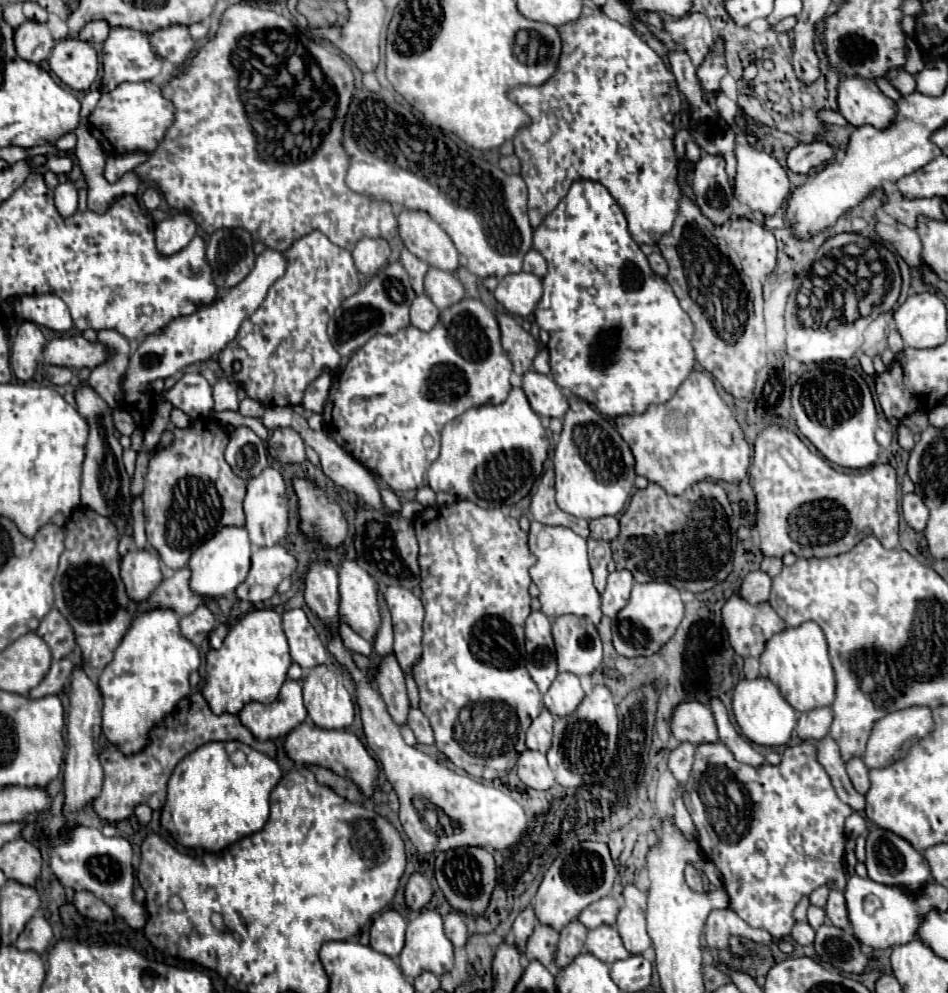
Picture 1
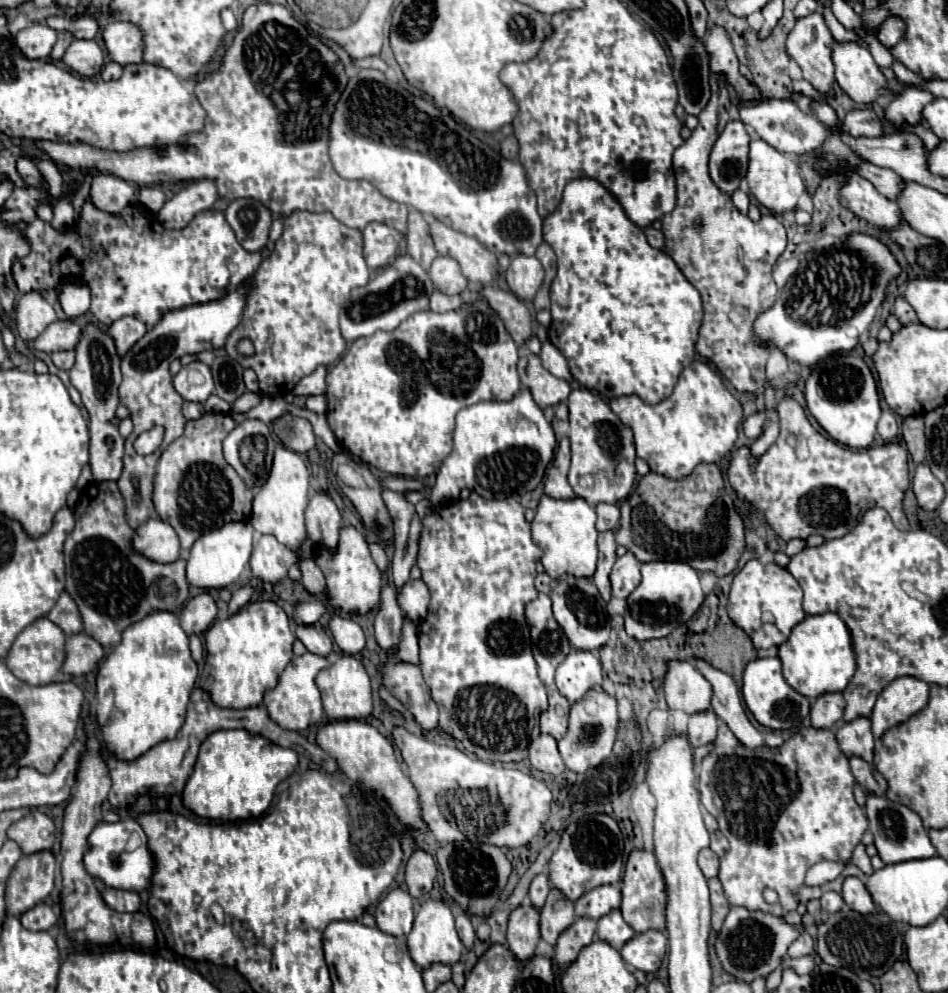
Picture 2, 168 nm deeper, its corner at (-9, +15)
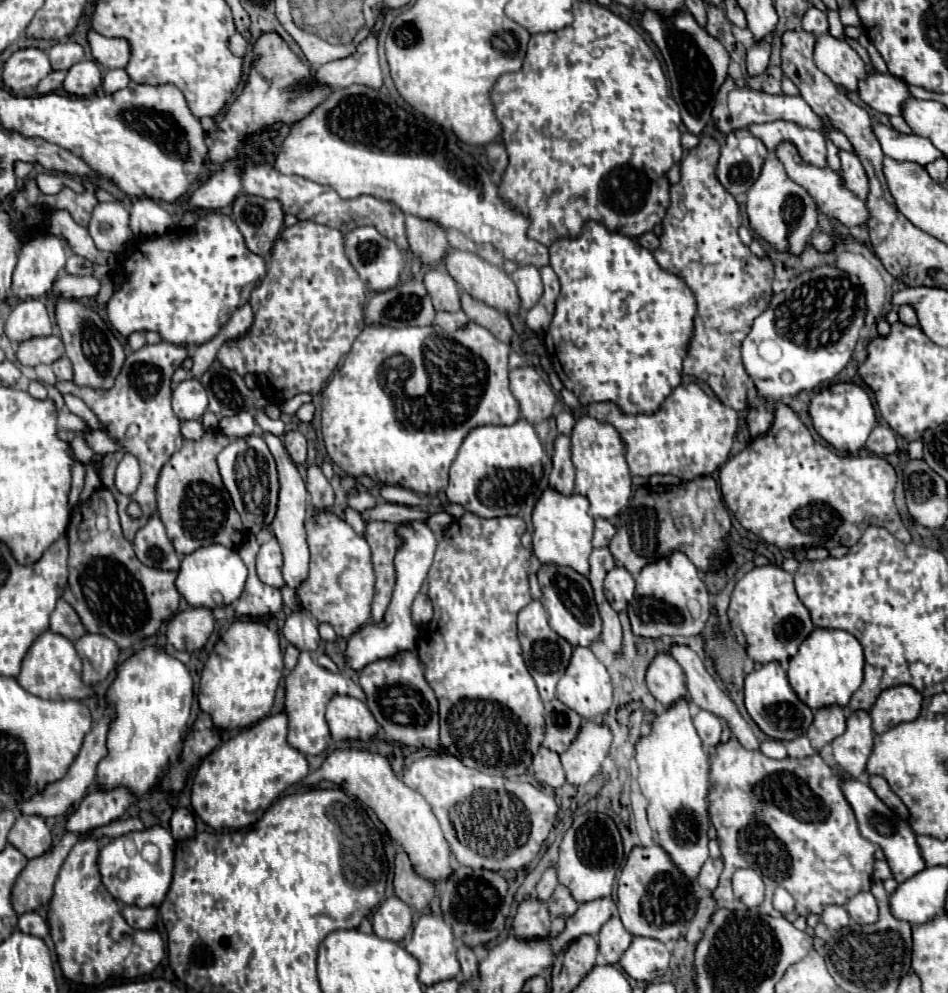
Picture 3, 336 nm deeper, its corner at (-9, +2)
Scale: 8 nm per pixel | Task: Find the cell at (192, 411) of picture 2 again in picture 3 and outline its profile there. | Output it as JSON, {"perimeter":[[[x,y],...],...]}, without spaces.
{"perimeter":[[[184,421],[182,423],[182,437],[198,441],[198,437],[202,437],[202,433],[204,433],[202,421]]]}

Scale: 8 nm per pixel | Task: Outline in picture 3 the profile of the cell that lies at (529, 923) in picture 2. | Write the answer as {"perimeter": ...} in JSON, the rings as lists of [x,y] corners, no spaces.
{"perimeter":[[[526,897],[520,901],[514,915],[514,935],[520,939],[546,937],[550,931],[550,921],[552,917],[548,913],[548,905],[534,897]]]}

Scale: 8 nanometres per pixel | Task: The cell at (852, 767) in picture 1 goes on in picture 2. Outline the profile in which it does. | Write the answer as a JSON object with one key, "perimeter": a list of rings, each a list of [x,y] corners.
{"perimeter":[[[856,718],[852,722],[842,724],[842,728],[838,730],[838,744],[842,748],[842,752],[846,754],[846,750],[854,756],[860,756],[866,762],[872,762],[874,756],[874,738],[872,738],[872,730],[870,730],[870,720],[868,718]]]}

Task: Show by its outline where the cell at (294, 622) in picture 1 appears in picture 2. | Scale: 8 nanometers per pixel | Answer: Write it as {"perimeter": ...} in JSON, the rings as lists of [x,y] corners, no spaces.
{"perimeter":[[[296,624],[296,638],[318,656],[330,656],[332,654],[332,638],[326,634],[326,630],[320,624]]]}

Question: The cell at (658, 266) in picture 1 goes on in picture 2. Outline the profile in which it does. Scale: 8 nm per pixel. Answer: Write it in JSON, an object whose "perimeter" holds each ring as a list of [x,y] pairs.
{"perimeter":[[[646,228],[644,232],[646,232],[648,244],[650,244],[652,248],[664,250],[664,236],[662,236],[662,232],[660,232],[660,230],[656,230],[656,228]]]}

